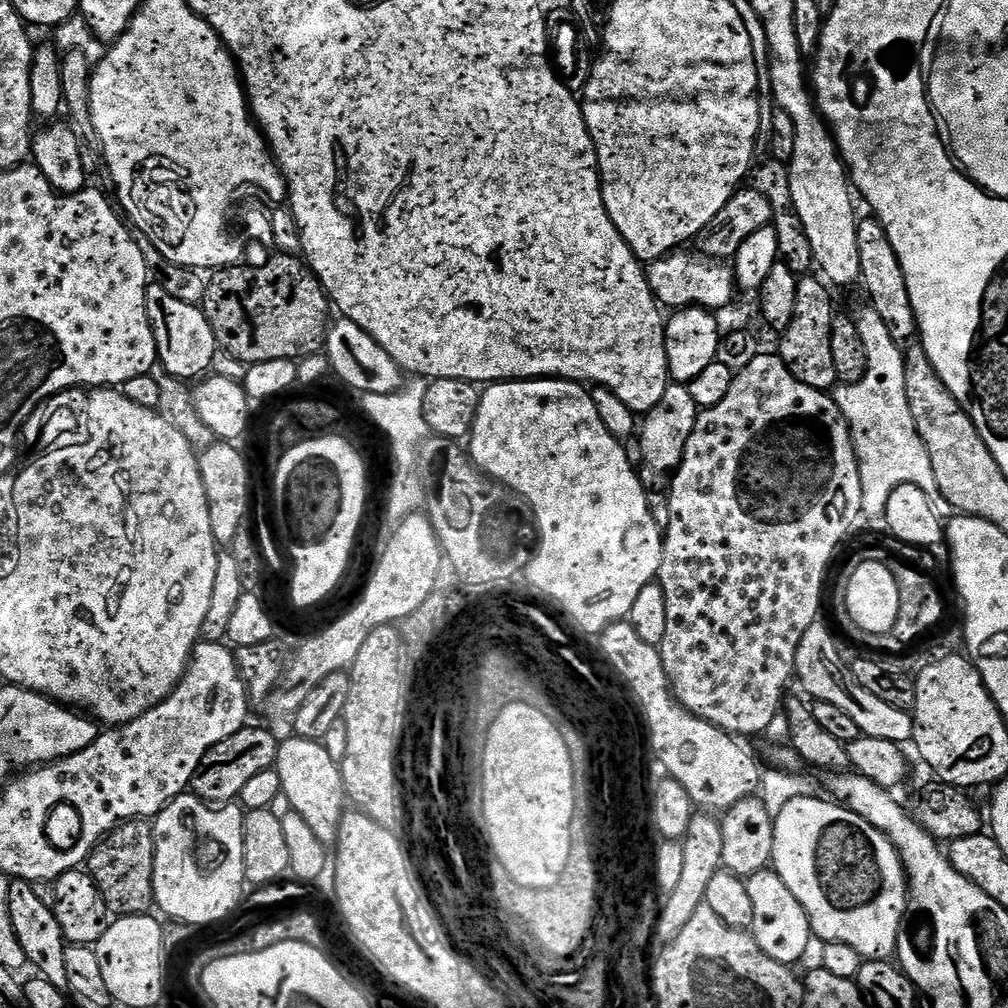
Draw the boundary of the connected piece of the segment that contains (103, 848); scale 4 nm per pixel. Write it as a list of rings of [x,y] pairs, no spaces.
[[[127,820],[109,832],[95,848],[86,861],[87,871],[92,873],[94,882],[106,902],[109,913],[113,917],[142,916],[151,913],[154,908],[154,850],[156,834],[148,820]]]

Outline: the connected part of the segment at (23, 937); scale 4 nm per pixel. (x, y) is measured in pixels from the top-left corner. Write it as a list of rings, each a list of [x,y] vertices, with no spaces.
[[[9,879],[6,903],[10,922],[14,926],[14,934],[18,938],[18,946],[22,946],[24,959],[37,968],[39,979],[50,982],[50,986],[64,990],[66,982],[66,950],[68,941],[62,934],[62,926],[58,926],[58,918],[52,912],[52,905],[36,893],[37,885],[30,880]]]

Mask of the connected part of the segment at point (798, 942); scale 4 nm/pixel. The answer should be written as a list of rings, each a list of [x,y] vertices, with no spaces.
[[[765,870],[749,876],[746,883],[750,890],[750,903],[754,906],[754,922],[750,929],[752,937],[762,951],[774,958],[774,962],[799,965],[806,951],[806,944],[813,937],[806,910],[802,910],[798,898],[790,894],[790,886],[782,882],[775,870]]]

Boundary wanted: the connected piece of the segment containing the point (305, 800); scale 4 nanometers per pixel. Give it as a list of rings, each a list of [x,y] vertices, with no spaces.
[[[293,735],[291,739],[280,740],[280,749],[274,765],[282,778],[282,792],[290,798],[292,811],[306,818],[318,842],[329,846],[335,845],[340,833],[340,823],[346,811],[346,793],[340,765],[334,758],[330,758],[321,741],[305,740],[298,735]]]

